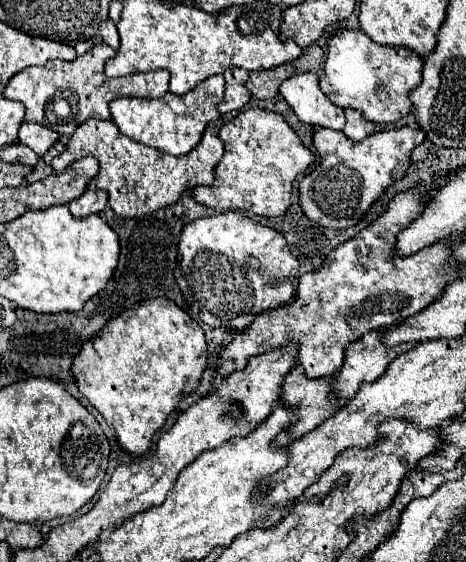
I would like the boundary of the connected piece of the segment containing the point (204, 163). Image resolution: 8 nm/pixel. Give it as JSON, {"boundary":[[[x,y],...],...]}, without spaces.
{"boundary":[[[87,120],[75,128],[65,150],[57,158],[53,158],[51,168],[55,174],[59,174],[71,162],[87,154],[93,154],[99,160],[99,174],[89,182],[89,190],[97,190],[97,188],[107,190],[109,206],[115,214],[137,218],[177,202],[185,190],[191,190],[201,184],[211,186],[213,168],[223,156],[223,142],[219,140],[217,134],[213,134],[211,128],[207,128],[197,148],[193,148],[189,154],[173,156],[173,154],[165,154],[155,148],[149,148],[145,144],[139,144],[127,138],[125,134],[115,134],[113,122]]]}

